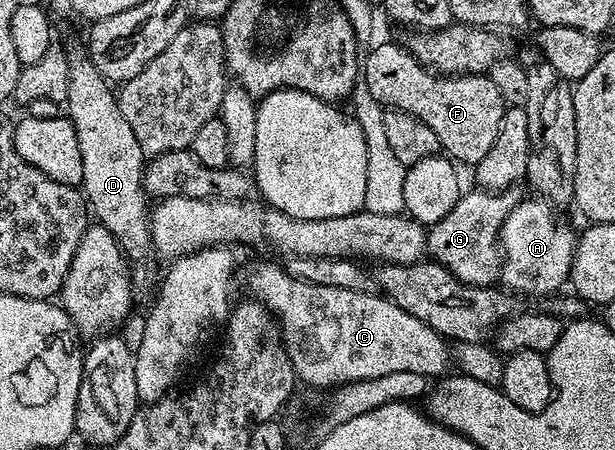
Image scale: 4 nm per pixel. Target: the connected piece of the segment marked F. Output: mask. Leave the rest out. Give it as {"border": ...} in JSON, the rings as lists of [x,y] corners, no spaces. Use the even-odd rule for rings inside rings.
{"border":[[[380,44],[363,57],[362,83],[385,109],[405,112],[426,122],[438,134],[441,149],[461,165],[482,162],[490,146],[494,146],[494,138],[498,138],[506,105],[491,75],[441,76],[423,68],[407,47]]]}

